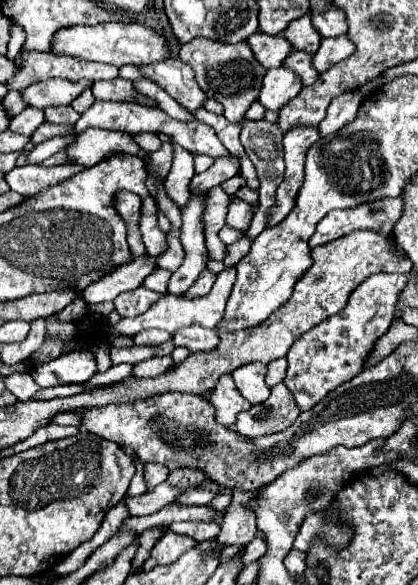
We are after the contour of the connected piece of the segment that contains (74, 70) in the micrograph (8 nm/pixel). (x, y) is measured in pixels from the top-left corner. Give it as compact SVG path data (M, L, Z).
M23 50L17 74L5 86L9 90L23 90L33 82L47 80L47 78L67 78L67 80L109 80L117 78L117 66L85 62L83 58L61 56L53 52L37 52L37 50Z

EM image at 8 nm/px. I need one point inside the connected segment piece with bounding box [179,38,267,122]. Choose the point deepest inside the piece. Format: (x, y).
(230, 74)

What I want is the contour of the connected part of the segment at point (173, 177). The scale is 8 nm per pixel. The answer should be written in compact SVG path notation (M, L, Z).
M175 144L173 166L165 180L165 188L167 188L167 194L171 196L171 200L175 200L179 206L185 206L189 200L189 182L191 182L193 174L195 174L193 156Z

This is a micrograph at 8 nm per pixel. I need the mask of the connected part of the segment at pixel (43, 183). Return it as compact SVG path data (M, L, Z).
M67 164L67 166L21 166L13 168L5 180L11 186L13 192L19 192L25 198L31 198L39 192L43 192L49 186L55 186L59 182L65 182L79 174L79 170L85 170L87 166L77 166L77 164Z

